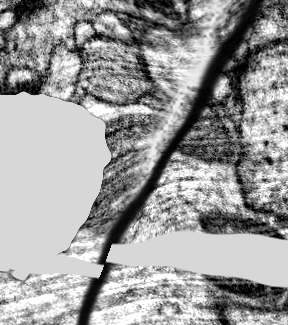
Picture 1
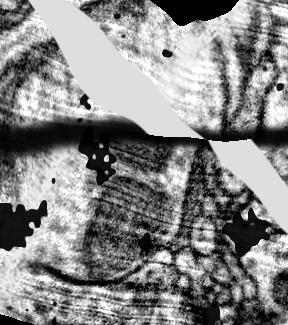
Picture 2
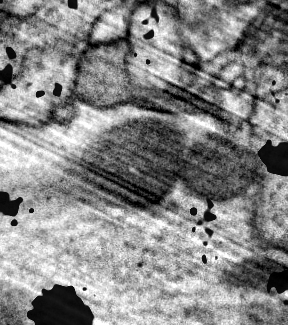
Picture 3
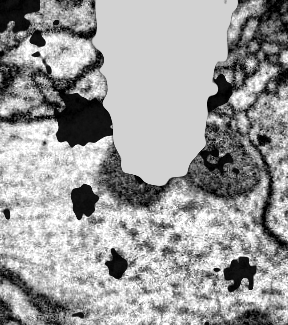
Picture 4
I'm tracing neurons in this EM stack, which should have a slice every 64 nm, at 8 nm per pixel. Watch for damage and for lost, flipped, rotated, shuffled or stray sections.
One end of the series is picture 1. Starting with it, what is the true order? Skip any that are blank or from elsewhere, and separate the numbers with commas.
1, 3, 4, 2

